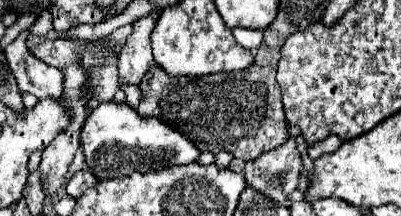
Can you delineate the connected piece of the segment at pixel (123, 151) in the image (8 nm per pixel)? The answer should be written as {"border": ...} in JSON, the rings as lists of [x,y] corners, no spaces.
{"border":[[[102,102],[90,112],[82,126],[80,142],[90,172],[100,180],[120,178],[132,172],[160,170],[176,164],[190,164],[196,162],[200,154],[200,150],[188,138],[184,138],[180,132],[172,130],[158,118],[140,118],[138,112],[128,104],[116,102]]]}

